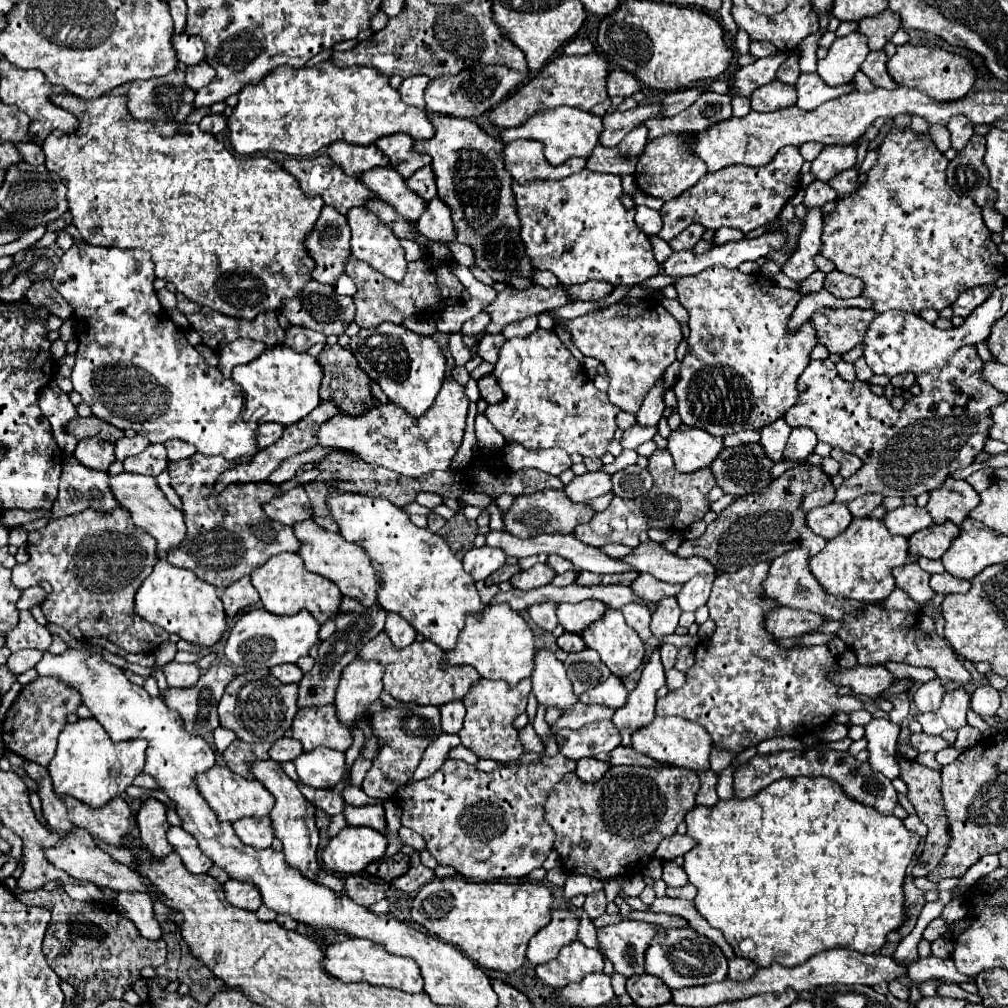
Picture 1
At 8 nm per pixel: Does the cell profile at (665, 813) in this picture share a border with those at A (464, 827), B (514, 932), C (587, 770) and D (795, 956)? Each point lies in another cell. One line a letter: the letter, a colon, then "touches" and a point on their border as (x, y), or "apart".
A: touches (545, 803)
B: apart
C: touches (591, 782)
D: touches (688, 813)

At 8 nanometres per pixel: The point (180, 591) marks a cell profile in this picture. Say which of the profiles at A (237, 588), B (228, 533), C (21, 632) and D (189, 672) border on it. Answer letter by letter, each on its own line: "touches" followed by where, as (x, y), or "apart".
A: touches (223, 606)
B: touches (192, 571)
C: apart
D: apart

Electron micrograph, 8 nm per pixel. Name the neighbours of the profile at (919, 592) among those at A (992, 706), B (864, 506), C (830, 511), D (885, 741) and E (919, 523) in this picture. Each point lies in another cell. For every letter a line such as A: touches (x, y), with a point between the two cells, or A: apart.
A: apart
B: apart
C: apart
D: apart
E: apart

